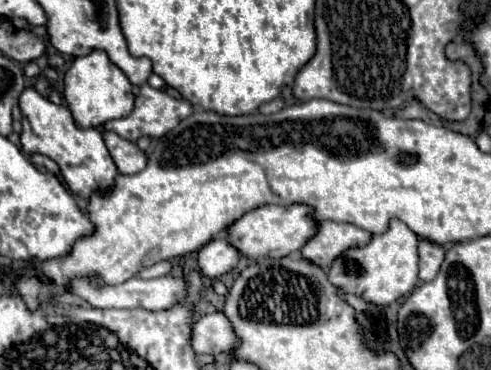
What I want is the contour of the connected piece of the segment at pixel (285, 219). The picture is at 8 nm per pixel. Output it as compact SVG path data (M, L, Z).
M263 205L245 213L239 221L229 227L229 239L251 259L257 257L285 257L299 251L315 233L319 223L313 219L313 209L309 205Z

